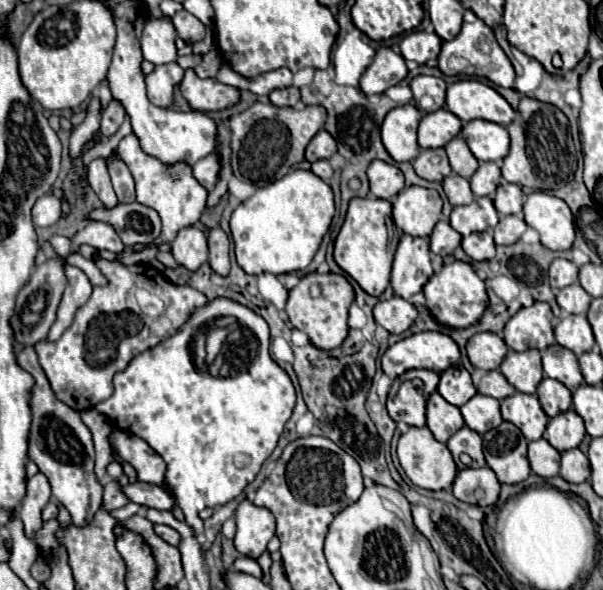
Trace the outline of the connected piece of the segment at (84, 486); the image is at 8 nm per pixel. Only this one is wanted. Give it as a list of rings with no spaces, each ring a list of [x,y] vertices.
[[[27,346],[17,356],[19,366],[25,368],[35,378],[31,410],[33,410],[33,424],[29,436],[29,458],[33,458],[39,470],[49,478],[53,496],[71,512],[75,526],[87,526],[95,512],[101,508],[103,484],[95,476],[95,448],[89,428],[83,424],[77,410],[69,408],[61,400],[57,400],[55,392],[49,386],[49,380],[39,366],[37,354],[33,346]]]

